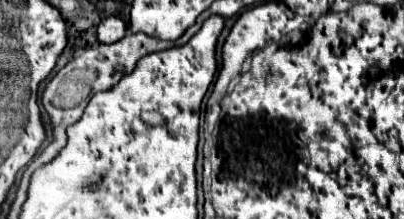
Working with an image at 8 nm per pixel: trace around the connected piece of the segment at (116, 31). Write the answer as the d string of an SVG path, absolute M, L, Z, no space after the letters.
M105 17L97 29L97 37L101 43L115 43L117 39L125 37L129 31L129 23L123 21L121 17Z

